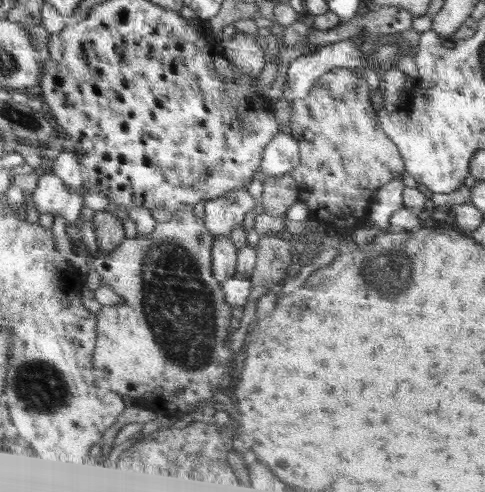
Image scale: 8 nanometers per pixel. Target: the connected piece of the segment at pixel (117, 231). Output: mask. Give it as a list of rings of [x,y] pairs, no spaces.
[[[95,211],[92,225],[100,252],[114,250],[126,237],[123,220],[107,211]]]

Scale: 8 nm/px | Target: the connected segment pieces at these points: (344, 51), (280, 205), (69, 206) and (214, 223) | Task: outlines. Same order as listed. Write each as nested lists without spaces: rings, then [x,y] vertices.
[[[346,38],[346,40],[340,40],[340,42],[324,45],[320,47],[318,52],[314,52],[314,54],[302,55],[296,58],[296,60],[292,60],[288,64],[286,80],[284,80],[284,88],[282,88],[282,97],[279,99],[286,100],[288,104],[292,105],[294,101],[308,97],[311,88],[319,78],[323,74],[331,72],[334,68],[354,69],[358,72],[364,71],[368,84],[370,84],[370,90],[377,90],[380,87],[379,79],[382,73],[375,70],[375,68],[369,69],[366,67],[366,63],[362,61],[368,61],[368,59],[358,48],[353,40]]]
[[[290,173],[279,177],[267,177],[263,180],[262,208],[273,217],[282,217],[296,200],[298,200],[297,182]]]
[[[52,172],[39,176],[37,184],[38,187],[32,191],[32,204],[39,214],[50,212],[53,215],[63,216],[69,226],[78,227],[86,188],[83,186],[77,192],[71,192],[67,184]]]
[[[247,188],[235,190],[222,198],[206,201],[203,221],[212,234],[229,236],[232,229],[242,224],[244,214],[256,206],[256,201]]]

